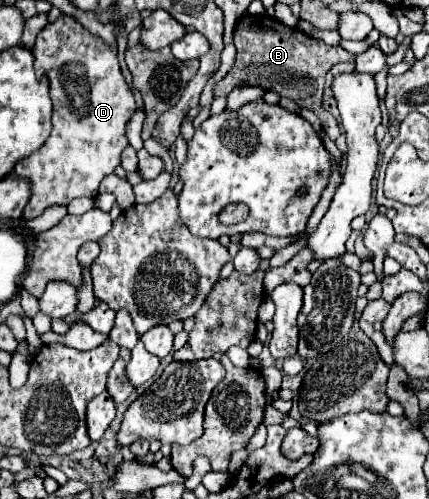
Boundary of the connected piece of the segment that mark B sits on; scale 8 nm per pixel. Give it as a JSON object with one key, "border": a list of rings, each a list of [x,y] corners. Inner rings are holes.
{"border":[[[246,16],[238,20],[238,26],[234,28],[234,44],[238,50],[236,62],[230,72],[220,82],[216,82],[214,98],[228,96],[238,86],[262,86],[264,90],[274,90],[280,96],[294,100],[298,106],[312,110],[320,118],[326,134],[332,140],[338,138],[340,128],[336,118],[322,108],[324,76],[338,62],[354,62],[354,54],[346,52],[344,48],[328,46],[322,40],[306,36],[298,28],[284,26],[282,22],[272,20],[268,16]]]}

